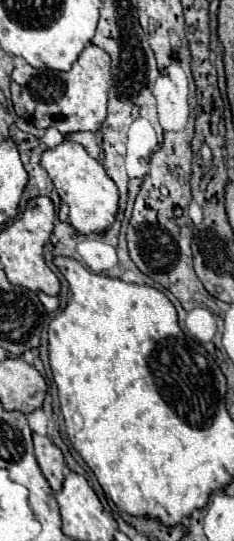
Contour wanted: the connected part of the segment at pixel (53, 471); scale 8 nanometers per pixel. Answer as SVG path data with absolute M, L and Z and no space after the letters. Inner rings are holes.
M34 434L34 452L36 452L36 460L38 466L44 474L44 478L48 480L48 484L52 486L54 492L62 490L62 480L64 480L64 456L60 452L60 448L48 438L48 436L40 436Z

